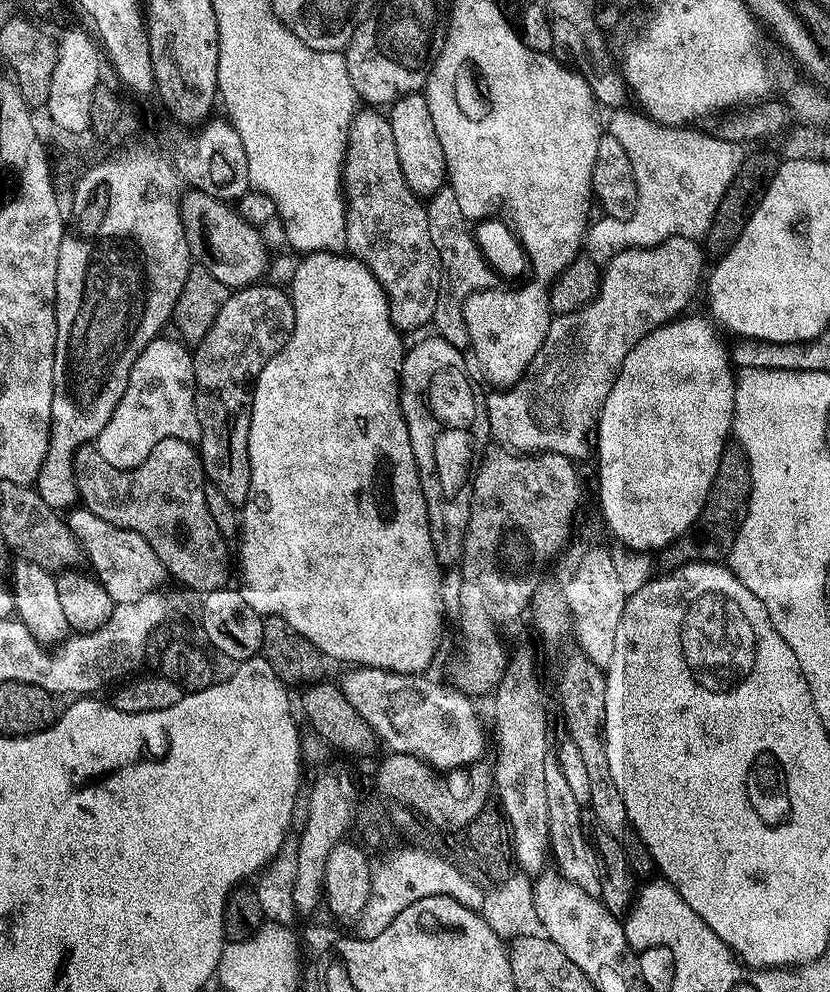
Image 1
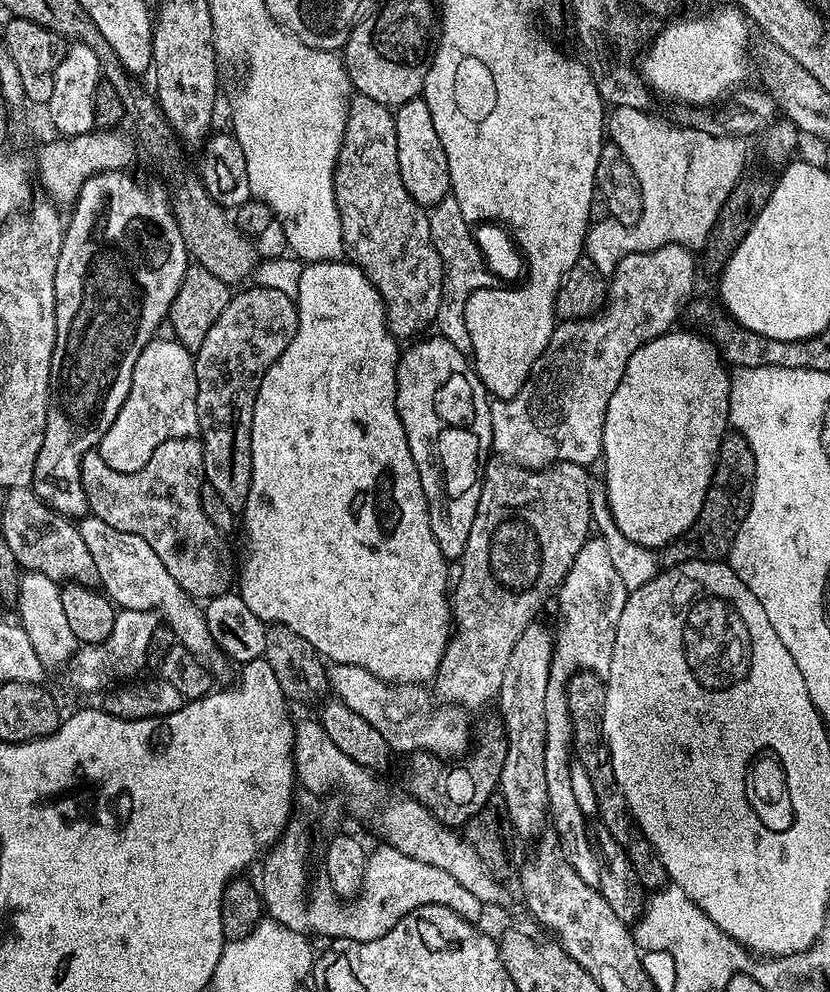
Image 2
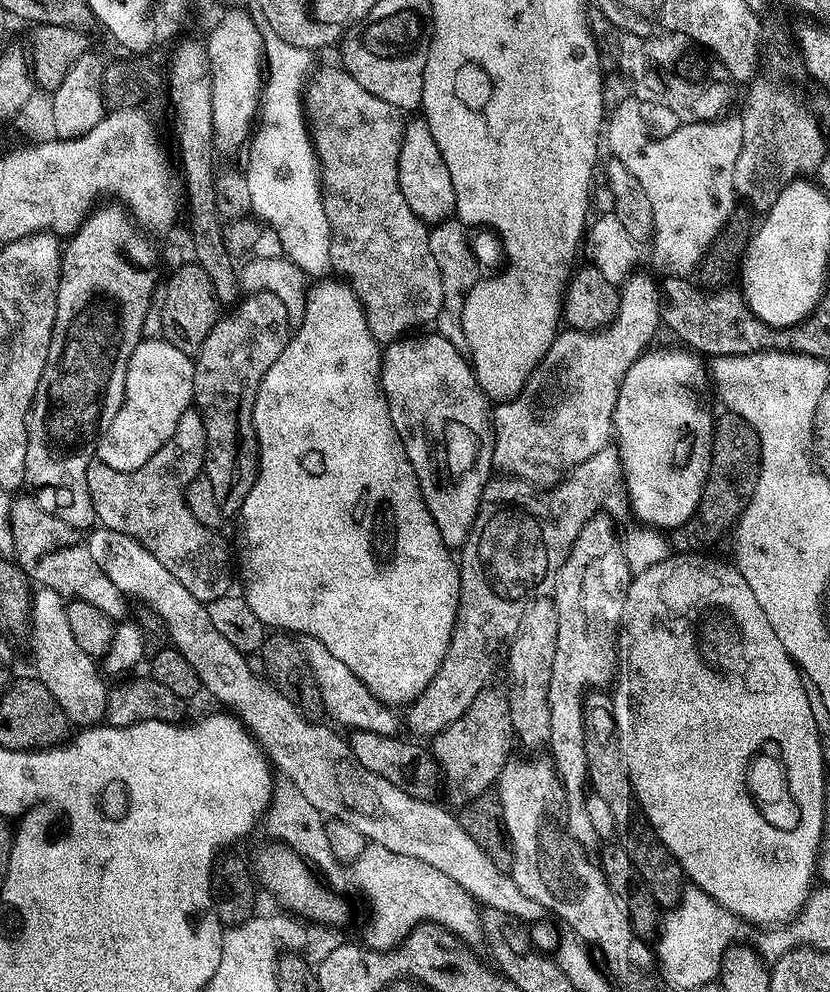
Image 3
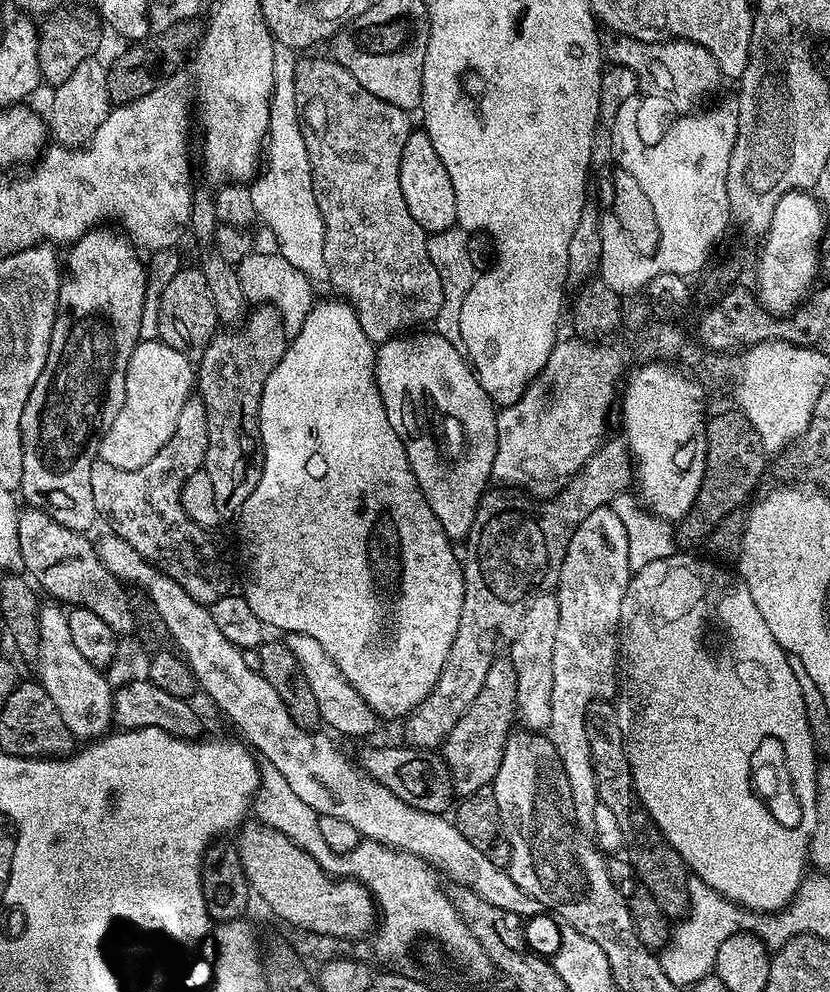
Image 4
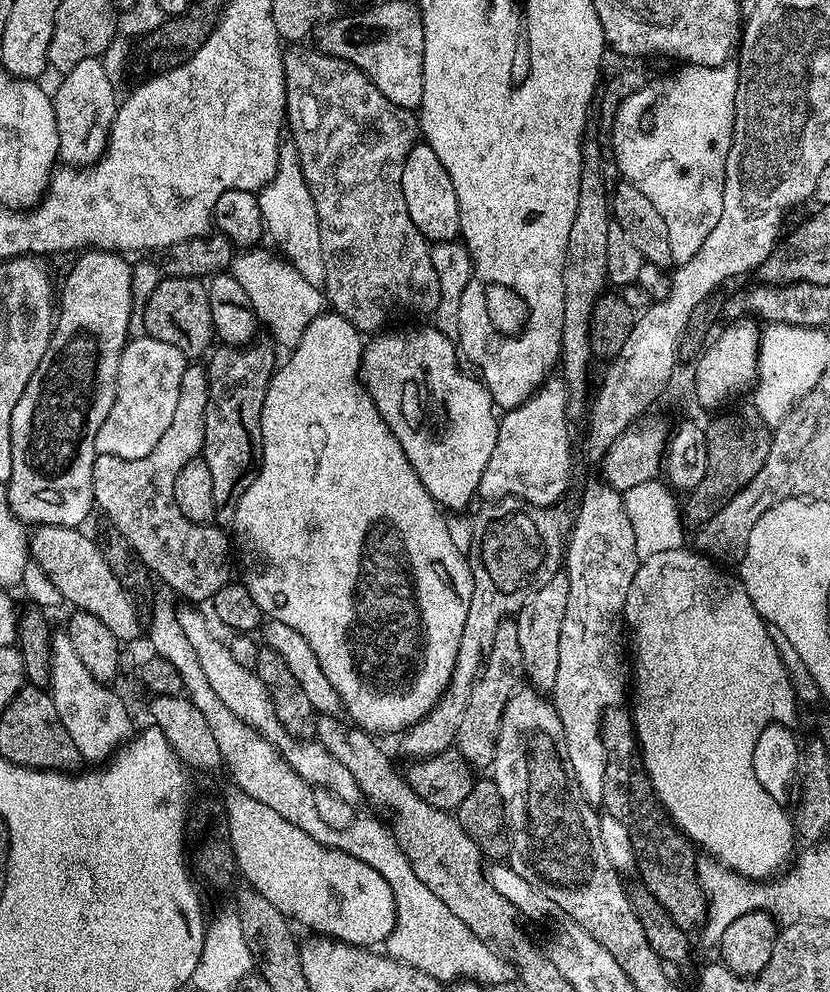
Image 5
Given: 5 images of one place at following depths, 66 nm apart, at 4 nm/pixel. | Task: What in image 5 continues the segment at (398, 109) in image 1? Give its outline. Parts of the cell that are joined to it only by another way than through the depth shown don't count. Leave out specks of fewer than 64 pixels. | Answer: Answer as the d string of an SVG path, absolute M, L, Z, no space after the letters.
M418 142L406 154L406 166L402 170L402 198L406 198L406 210L420 233L430 242L455 240L460 236L460 211L458 194L454 194L454 182L446 174L446 166L438 162L438 154L430 146Z

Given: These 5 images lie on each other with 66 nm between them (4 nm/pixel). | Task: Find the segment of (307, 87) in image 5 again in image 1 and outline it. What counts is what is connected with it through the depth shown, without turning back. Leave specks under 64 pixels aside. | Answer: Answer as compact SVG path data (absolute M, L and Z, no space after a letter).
M364 111L357 113L349 132L342 173L348 213L346 248L368 267L387 294L392 324L401 333L409 334L423 324L432 324L442 287L440 255L434 250L434 242L430 242L426 207L402 178L402 162L398 162L394 130L390 130L387 115Z

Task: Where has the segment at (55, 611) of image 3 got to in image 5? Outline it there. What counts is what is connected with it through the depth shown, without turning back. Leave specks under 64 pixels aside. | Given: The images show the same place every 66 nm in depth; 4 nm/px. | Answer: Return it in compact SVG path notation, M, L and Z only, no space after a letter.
M56 630L52 633L52 669L50 670L50 695L54 702L54 710L58 710L58 718L62 718L62 726L66 726L66 734L78 746L78 754L81 761L96 760L92 762L104 762L109 759L125 742L132 739L132 716L128 713L126 705L120 701L116 692L111 692L107 683L101 682L82 666L82 658L78 658L74 651L74 645L70 642L67 631Z

